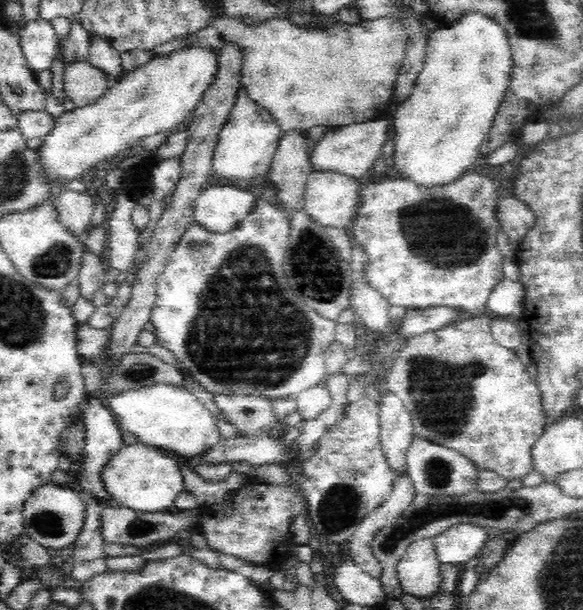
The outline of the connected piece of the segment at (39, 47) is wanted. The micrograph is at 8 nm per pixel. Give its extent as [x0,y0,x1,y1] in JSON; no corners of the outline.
[18,20,58,74]

